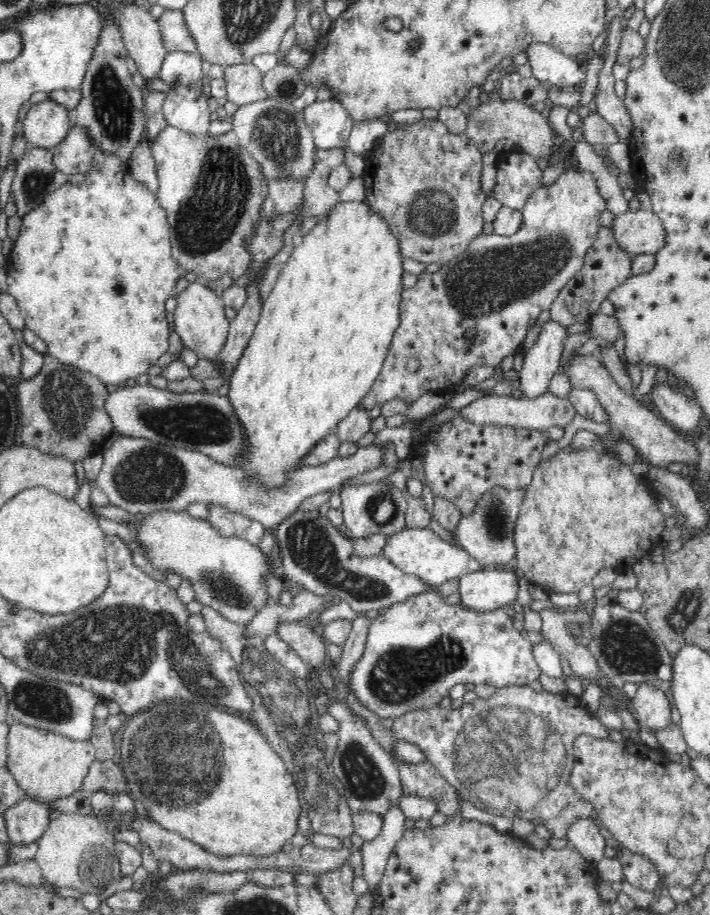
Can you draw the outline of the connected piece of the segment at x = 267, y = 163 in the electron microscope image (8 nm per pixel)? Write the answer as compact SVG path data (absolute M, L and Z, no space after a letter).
M267 98L239 106L232 123L239 137L239 147L246 148L252 158L259 161L266 179L294 179L304 183L314 171L317 164L314 137L303 112L298 112L291 101Z

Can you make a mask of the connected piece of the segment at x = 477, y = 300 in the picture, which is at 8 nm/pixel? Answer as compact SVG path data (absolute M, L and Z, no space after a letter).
M564 170L564 174L560 174L558 182L548 186L548 188L540 188L535 191L522 209L521 218L522 222L518 232L514 235L498 235L498 234L480 234L474 240L471 240L468 248L462 253L458 253L452 260L441 265L437 272L423 272L418 276L418 282L413 288L403 290L402 301L399 302L399 325L394 332L390 348L384 358L380 373L376 377L374 384L372 384L368 394L359 402L359 406L362 406L366 410L371 410L375 406L382 406L390 400L402 400L406 404L412 404L414 400L418 400L422 394L426 392L440 392L449 390L453 383L462 382L463 377L472 366L493 366L502 362L506 356L516 355L523 346L523 340L527 330L536 322L540 312L549 311L554 300L559 296L559 293L566 287L568 280L572 278L583 266L584 256L586 256L586 250L590 248L598 236L598 230L600 230L600 217L598 214L602 210L606 210L606 201L600 196L598 191L598 185L596 185L596 179L592 177L590 172L582 172L582 170Z

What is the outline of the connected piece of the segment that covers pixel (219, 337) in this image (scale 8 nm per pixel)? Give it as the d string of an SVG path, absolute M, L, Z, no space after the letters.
M198 279L176 297L177 306L171 316L174 332L186 347L192 349L200 359L216 359L227 341L229 321L224 315L225 304L220 296L209 289L202 279Z

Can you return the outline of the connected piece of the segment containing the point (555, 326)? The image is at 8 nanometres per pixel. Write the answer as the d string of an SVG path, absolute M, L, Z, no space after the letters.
M551 318L542 324L536 344L526 351L519 372L520 390L526 398L549 392L549 384L560 366L560 356L568 336L563 324Z

